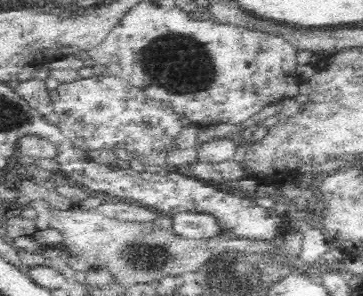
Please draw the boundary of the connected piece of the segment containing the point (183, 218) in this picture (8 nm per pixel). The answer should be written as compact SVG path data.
M177 212L173 216L172 230L185 238L208 239L221 233L213 214L203 212Z

